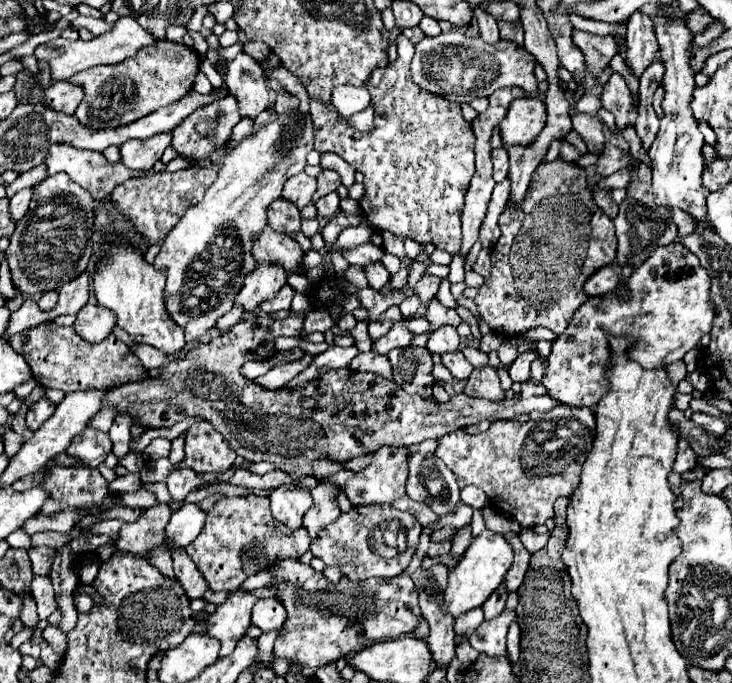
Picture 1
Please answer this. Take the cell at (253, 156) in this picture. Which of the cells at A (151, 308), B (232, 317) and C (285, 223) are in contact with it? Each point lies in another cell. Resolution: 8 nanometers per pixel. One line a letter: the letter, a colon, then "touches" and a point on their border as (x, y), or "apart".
A: touches (165, 307)
B: touches (222, 315)
C: touches (267, 208)

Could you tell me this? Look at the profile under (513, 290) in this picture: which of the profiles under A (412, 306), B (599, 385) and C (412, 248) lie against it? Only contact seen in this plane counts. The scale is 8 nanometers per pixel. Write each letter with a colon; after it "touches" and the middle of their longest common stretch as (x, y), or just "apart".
A: apart
B: touches (572, 316)
C: apart

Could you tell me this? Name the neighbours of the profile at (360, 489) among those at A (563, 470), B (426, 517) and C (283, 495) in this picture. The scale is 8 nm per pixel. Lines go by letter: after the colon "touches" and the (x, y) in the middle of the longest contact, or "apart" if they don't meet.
A: touches (436, 446)
B: touches (397, 499)
C: apart

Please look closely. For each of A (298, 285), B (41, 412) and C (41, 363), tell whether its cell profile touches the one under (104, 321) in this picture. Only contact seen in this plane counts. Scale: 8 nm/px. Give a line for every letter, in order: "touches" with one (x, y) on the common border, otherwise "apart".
A: apart
B: apart
C: touches (85, 339)

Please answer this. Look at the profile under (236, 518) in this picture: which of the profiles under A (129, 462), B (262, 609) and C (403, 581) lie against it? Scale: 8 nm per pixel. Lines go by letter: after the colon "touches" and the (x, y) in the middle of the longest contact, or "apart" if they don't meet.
A: apart
B: apart
C: touches (281, 559)

